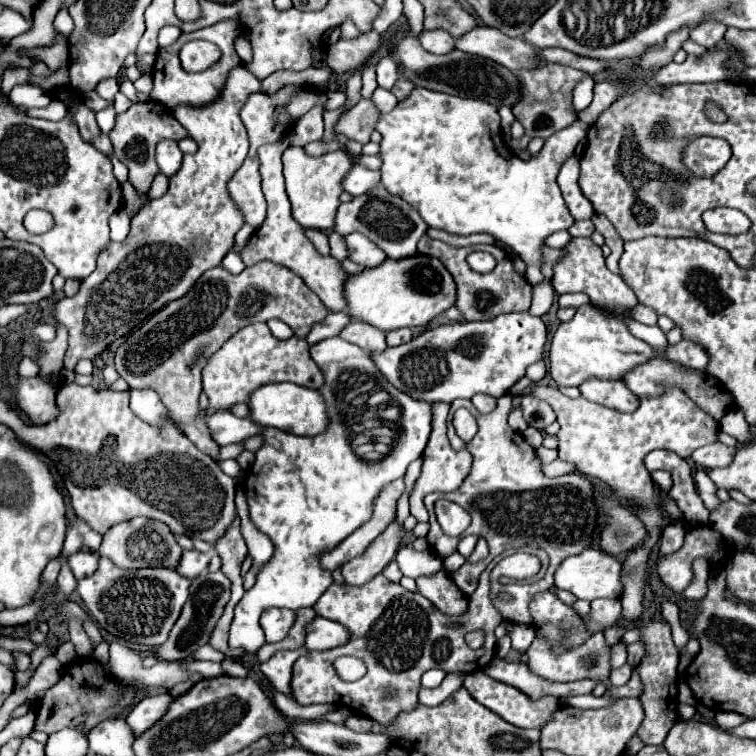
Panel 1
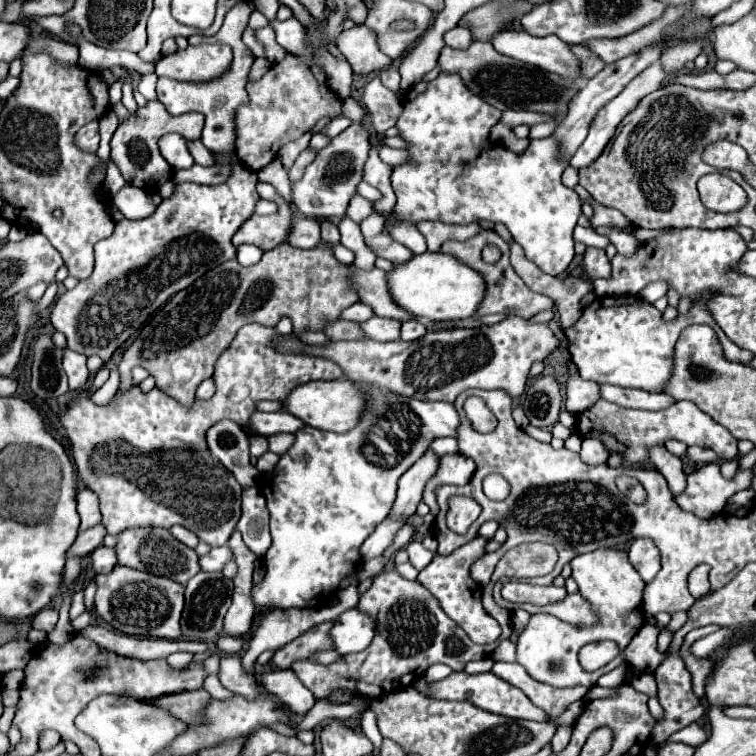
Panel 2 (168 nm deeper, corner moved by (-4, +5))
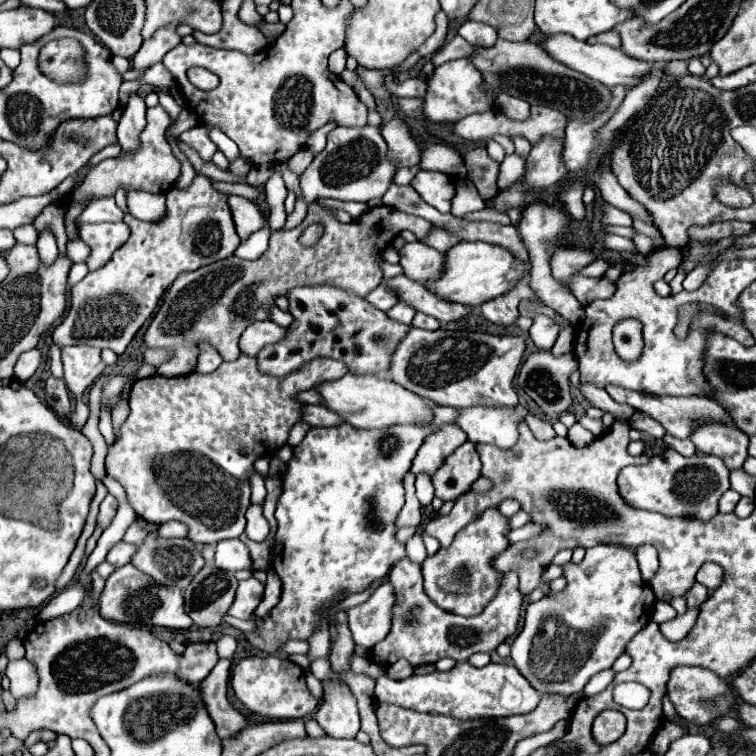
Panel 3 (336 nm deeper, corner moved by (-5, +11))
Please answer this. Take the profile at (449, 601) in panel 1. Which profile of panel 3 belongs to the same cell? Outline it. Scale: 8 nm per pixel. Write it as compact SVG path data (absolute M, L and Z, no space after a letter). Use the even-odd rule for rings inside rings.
M498 507L486 509L476 521L458 531L454 543L448 549L440 549L436 555L426 557L422 563L424 589L428 597L444 611L462 617L480 615L484 607L490 603L490 599L498 593L498 587L502 583L504 573L492 567L492 559L510 547L508 533L510 533L510 519L504 517L498 511Z

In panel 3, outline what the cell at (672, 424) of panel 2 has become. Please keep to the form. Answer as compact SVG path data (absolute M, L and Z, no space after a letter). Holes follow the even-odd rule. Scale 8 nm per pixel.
M700 425L690 439L698 451L720 457L730 471L740 469L748 459L748 435L732 425Z

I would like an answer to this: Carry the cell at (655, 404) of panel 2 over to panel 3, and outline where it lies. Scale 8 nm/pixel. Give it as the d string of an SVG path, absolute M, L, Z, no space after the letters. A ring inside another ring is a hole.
M608 385L606 391L616 403L628 403L634 409L652 415L656 421L660 421L664 425L664 429L670 435L674 435L678 439L688 439L690 433L694 433L694 429L698 425L698 419L720 419L722 423L734 425L732 417L726 413L726 409L722 409L718 403L714 403L714 399L706 399L706 397L658 397L658 395L648 395L648 393L622 389L622 387L616 387L616 385Z

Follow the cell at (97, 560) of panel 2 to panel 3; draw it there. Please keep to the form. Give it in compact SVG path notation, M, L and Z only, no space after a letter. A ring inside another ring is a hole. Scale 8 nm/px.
M120 541L118 545L114 545L110 549L110 553L106 555L106 561L110 561L114 567L122 567L122 565L128 565L136 553L136 545L130 545L130 543L124 543Z

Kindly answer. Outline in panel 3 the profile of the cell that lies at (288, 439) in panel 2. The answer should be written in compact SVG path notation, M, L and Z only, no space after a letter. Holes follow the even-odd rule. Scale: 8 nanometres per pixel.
M298 421L298 423L292 427L292 431L290 431L288 445L292 445L292 447L300 445L300 441L304 439L304 435L306 435L306 431L308 431L308 429L310 429L310 425L306 425L306 421Z

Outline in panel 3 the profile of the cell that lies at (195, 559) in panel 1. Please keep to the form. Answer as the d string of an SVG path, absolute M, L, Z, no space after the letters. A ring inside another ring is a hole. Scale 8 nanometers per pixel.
M226 539L216 545L216 565L218 569L226 569L230 573L252 569L252 557L240 539Z

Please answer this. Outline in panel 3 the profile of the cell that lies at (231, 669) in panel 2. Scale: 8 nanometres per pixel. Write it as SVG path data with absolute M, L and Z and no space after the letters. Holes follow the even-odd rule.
M280 655L268 657L246 657L232 669L232 689L250 713L266 719L302 719L318 707L318 699L308 691L304 671L298 669L290 659Z

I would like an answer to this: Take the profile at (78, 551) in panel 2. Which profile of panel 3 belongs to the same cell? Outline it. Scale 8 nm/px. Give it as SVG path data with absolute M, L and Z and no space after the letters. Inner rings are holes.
M106 495L106 499L100 503L100 513L98 513L98 519L96 519L98 525L106 529L110 525L110 521L114 519L116 511L118 511L118 501L112 495Z

